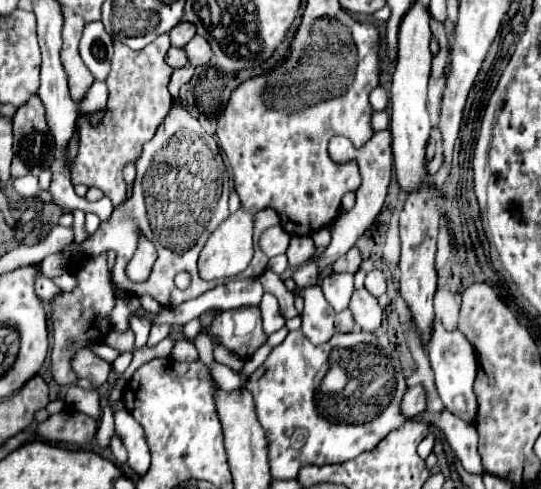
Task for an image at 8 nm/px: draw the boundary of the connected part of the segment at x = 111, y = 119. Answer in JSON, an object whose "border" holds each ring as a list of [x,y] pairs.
{"border":[[[169,35],[157,37],[143,51],[127,49],[127,45],[115,41],[111,73],[105,81],[109,87],[107,115],[103,117],[99,127],[89,127],[87,119],[83,115],[79,117],[81,147],[75,165],[71,169],[73,183],[83,183],[87,187],[101,189],[103,195],[109,197],[115,207],[127,199],[123,167],[139,157],[143,143],[155,135],[157,125],[163,121],[173,103],[173,97],[167,91],[167,83],[173,73],[173,69],[165,63],[169,47],[171,47]]]}

